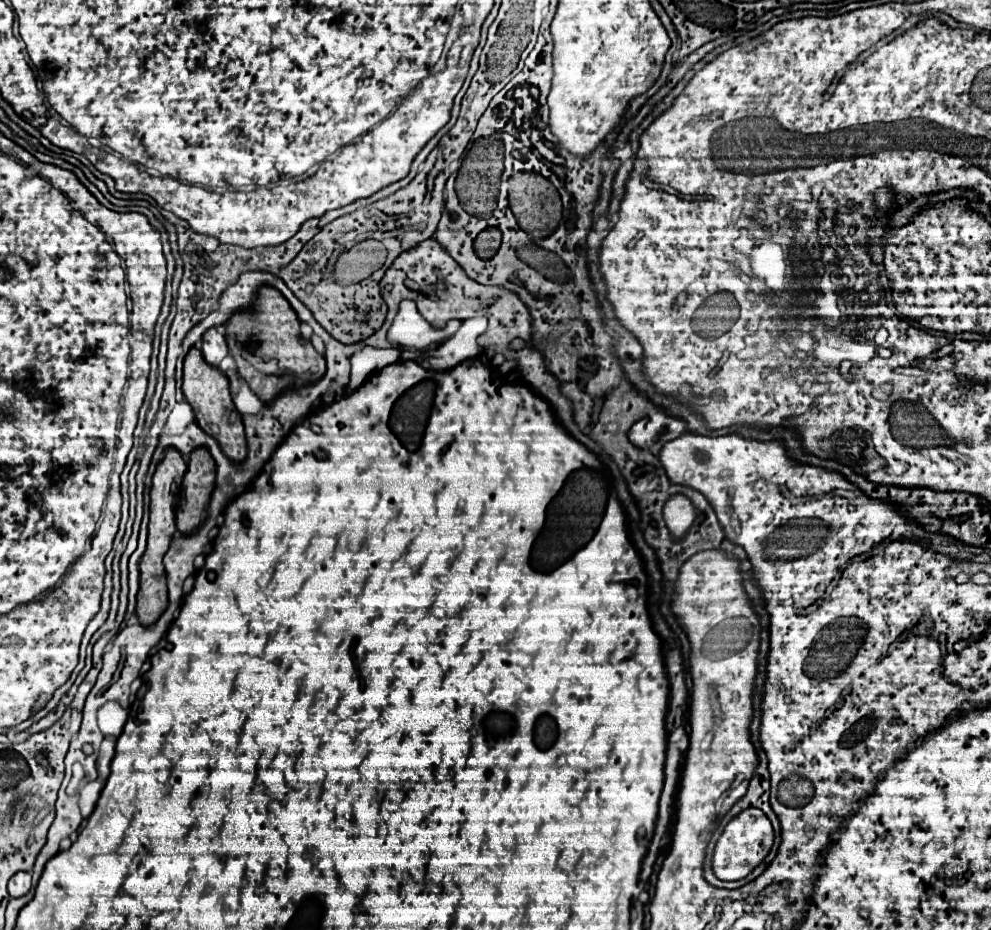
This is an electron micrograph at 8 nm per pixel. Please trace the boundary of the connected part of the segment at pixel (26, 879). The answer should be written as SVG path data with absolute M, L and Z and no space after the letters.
M18 871L10 881L8 881L8 893L10 897L22 897L30 891L30 873Z

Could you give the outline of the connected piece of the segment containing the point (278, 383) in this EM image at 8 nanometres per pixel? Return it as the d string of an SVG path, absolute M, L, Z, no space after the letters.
M260 285L254 303L248 309L234 311L224 325L228 351L236 361L238 375L246 379L250 389L264 401L272 401L282 389L290 385L310 383L320 379L326 371L324 357L314 345L302 337L300 321L290 303L270 285Z

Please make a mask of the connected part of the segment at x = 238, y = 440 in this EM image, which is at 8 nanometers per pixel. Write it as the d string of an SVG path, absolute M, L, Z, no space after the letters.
M192 347L184 359L184 377L182 377L182 391L186 395L186 401L194 409L196 423L212 435L222 451L232 459L232 461L242 461L246 457L246 437L244 437L244 423L240 413L236 411L230 395L230 381L228 377L214 365L206 363L198 347Z

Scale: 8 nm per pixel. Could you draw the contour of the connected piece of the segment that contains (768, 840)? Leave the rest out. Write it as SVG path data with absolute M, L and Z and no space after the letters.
M754 807L742 811L726 825L724 833L720 835L720 839L714 847L712 869L714 869L716 877L724 879L724 881L738 881L738 879L746 877L750 871L754 871L754 867L758 867L764 861L764 857L772 849L772 843L774 843L774 829L772 829L770 819Z

